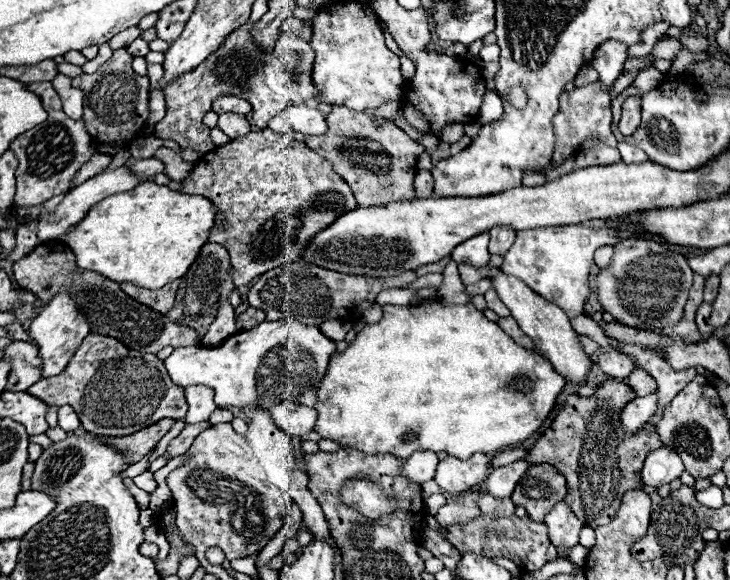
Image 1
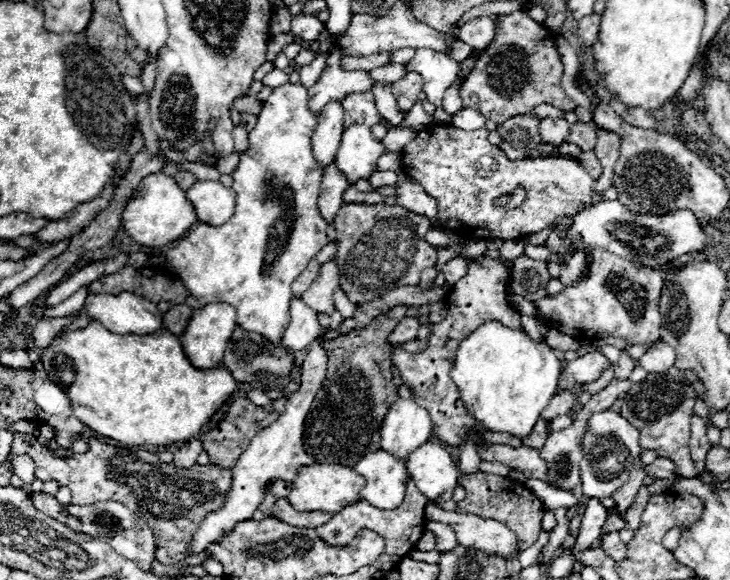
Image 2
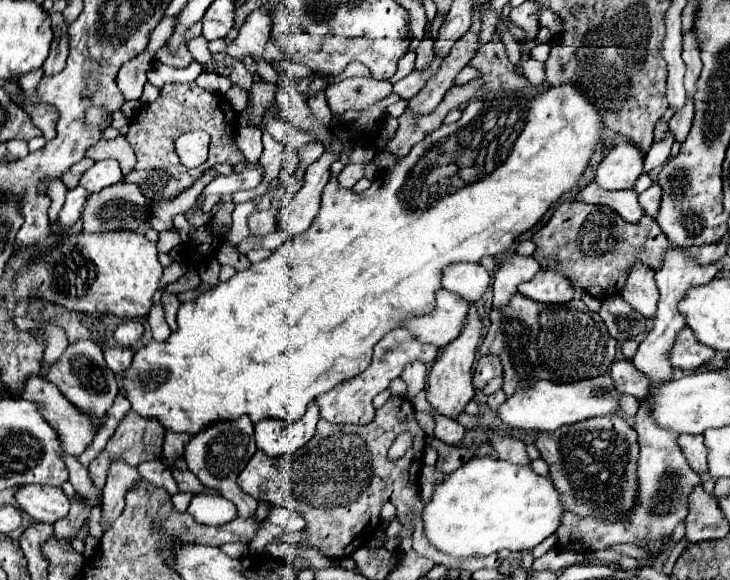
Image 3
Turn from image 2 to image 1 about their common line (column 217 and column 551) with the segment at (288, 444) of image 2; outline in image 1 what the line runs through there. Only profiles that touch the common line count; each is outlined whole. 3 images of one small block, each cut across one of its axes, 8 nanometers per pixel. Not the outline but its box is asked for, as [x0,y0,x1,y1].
[544,502,582,550]

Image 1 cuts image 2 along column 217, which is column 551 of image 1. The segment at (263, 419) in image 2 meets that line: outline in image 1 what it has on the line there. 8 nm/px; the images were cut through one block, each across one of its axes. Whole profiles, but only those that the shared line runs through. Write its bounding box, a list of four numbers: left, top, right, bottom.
[526,380,662,528]

